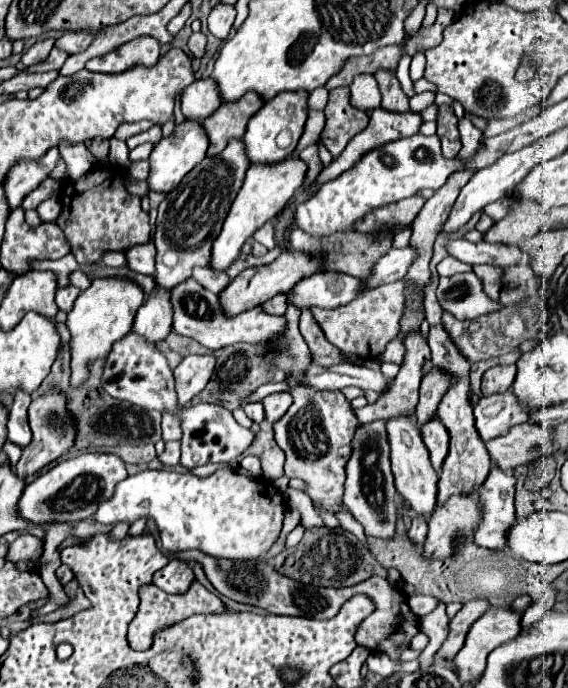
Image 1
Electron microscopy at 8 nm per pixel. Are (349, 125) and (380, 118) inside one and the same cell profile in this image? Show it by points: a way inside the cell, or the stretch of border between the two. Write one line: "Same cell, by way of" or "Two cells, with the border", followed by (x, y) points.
Two cells, with the border (334, 159), (337, 159), (348, 146), (348, 143), (368, 126), (370, 120), (369, 112)

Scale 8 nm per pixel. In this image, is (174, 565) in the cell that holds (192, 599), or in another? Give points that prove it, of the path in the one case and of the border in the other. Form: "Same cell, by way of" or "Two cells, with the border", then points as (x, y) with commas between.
Two cells, with the border (153, 583), (157, 588), (169, 594), (182, 594), (189, 589), (193, 580), (196, 580)

